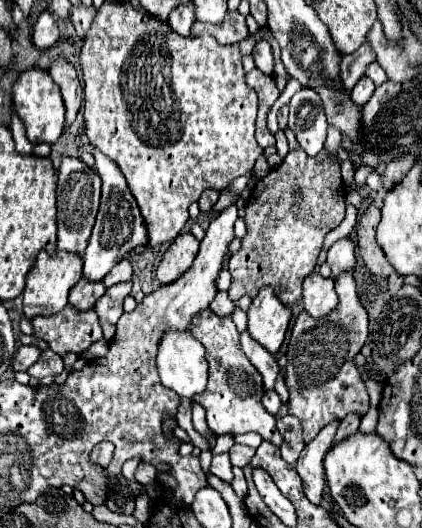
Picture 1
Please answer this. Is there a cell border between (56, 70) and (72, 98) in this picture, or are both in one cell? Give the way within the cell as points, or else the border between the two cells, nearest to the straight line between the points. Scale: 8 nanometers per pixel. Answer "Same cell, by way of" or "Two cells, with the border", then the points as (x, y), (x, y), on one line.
Same cell, by way of (65, 83)

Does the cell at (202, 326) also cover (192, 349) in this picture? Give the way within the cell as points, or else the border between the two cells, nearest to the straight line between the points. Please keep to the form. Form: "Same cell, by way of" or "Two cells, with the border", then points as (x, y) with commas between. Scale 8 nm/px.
Two cells, with the border (190, 330), (194, 337), (201, 341), (205, 347), (209, 373), (206, 390), (197, 394), (197, 396), (193, 396), (192, 400)

